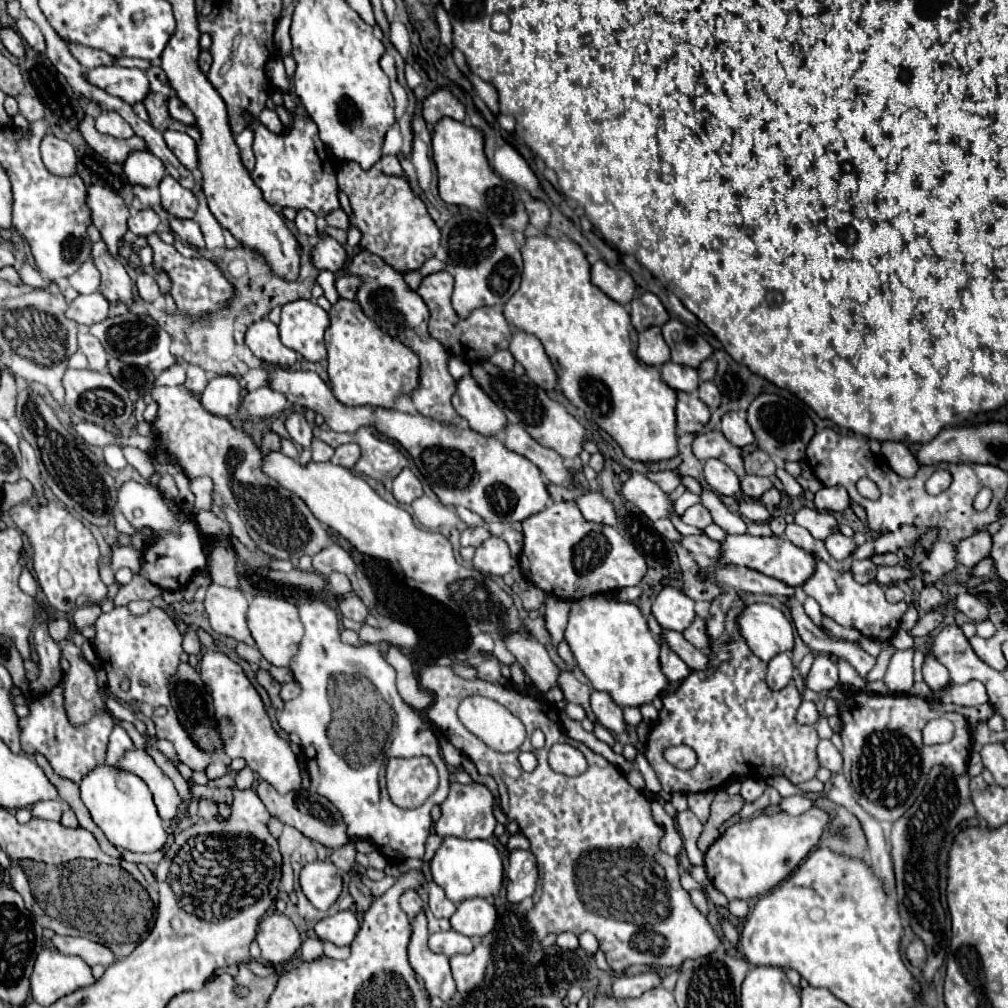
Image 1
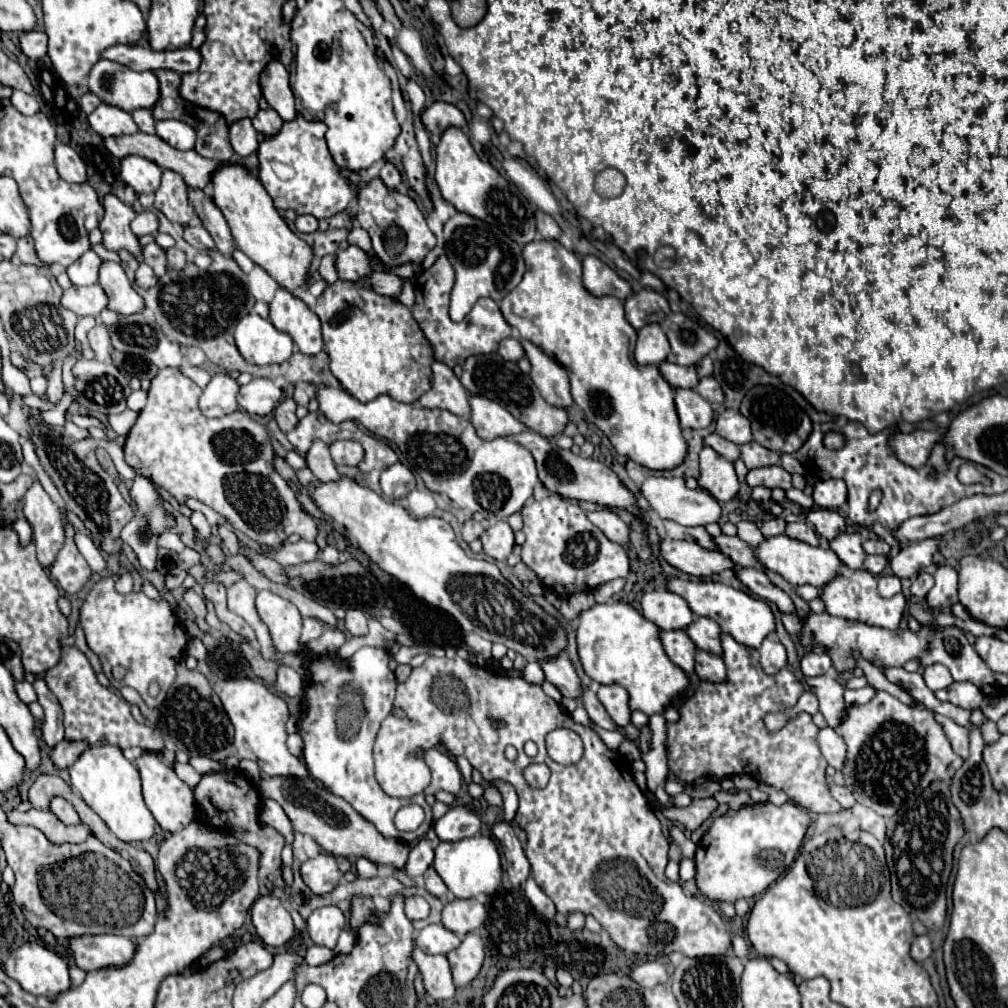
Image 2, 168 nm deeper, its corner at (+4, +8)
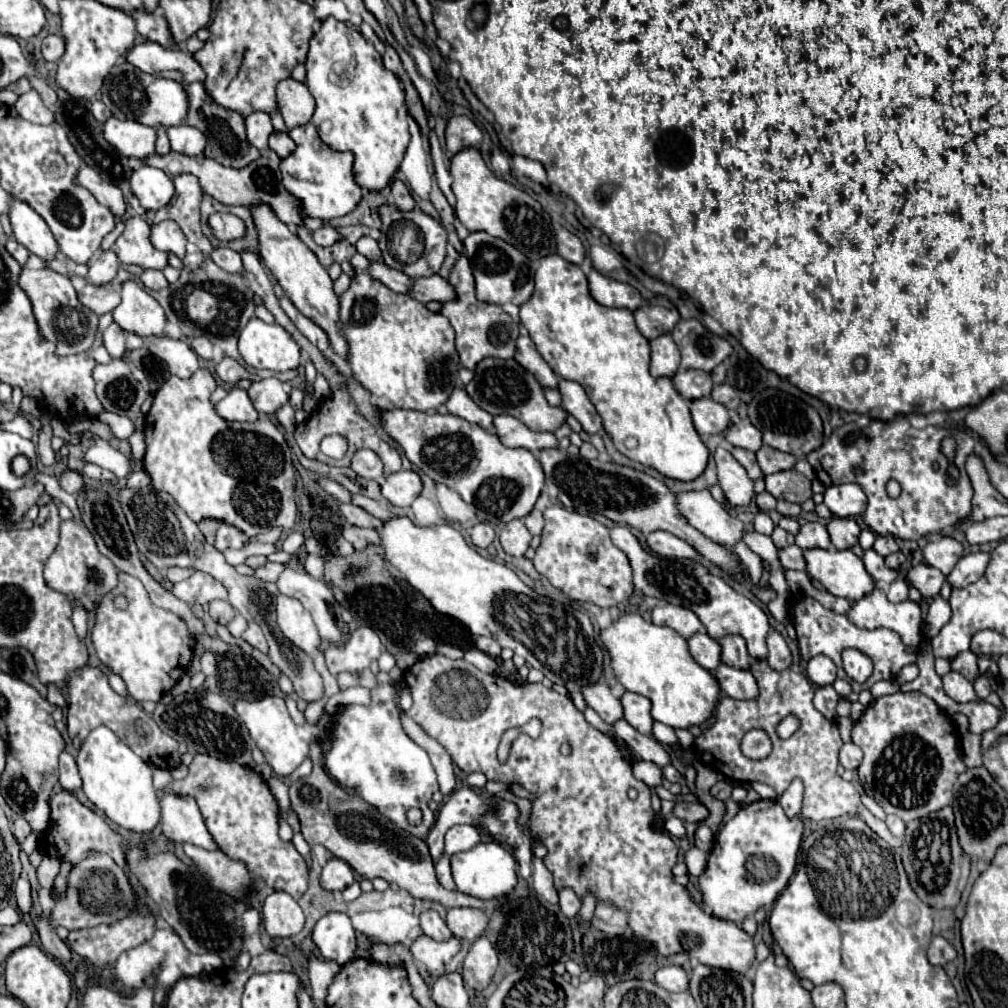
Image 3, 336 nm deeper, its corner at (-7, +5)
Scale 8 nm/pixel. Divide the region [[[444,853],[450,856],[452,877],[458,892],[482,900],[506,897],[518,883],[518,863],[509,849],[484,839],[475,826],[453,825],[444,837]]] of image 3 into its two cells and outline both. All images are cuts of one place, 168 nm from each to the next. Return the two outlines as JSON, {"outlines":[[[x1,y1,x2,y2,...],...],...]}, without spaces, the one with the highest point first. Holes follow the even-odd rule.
{"outlines":[[[453,825,444,837,444,853,448,856,471,850,483,841,483,836,475,826]],[[483,839,467,850,450,856,452,877,458,892,482,900,506,897,518,883,518,863,509,849,495,841]]]}

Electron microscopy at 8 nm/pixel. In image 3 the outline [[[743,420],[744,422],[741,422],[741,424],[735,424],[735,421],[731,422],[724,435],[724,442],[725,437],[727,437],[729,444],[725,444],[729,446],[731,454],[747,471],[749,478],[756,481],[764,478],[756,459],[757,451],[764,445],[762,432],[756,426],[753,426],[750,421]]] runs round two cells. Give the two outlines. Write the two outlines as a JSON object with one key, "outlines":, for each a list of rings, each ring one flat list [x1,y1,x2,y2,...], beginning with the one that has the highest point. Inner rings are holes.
{"outlines":[[[743,419,744,422,741,422,741,424,735,424,735,421,731,422,730,427,728,427,728,430,726,430,726,433,724,435,724,442,725,437,727,437,727,446,729,448,744,448,744,450,750,450,751,452,756,452,763,447,764,442,762,439,762,432,756,428,756,426,753,426,750,421]],[[730,448,731,454,735,457,735,460,743,466,743,469,747,471,749,478,756,481,764,478,764,474,759,467,756,459,756,452,750,450,744,450,744,448]]]}

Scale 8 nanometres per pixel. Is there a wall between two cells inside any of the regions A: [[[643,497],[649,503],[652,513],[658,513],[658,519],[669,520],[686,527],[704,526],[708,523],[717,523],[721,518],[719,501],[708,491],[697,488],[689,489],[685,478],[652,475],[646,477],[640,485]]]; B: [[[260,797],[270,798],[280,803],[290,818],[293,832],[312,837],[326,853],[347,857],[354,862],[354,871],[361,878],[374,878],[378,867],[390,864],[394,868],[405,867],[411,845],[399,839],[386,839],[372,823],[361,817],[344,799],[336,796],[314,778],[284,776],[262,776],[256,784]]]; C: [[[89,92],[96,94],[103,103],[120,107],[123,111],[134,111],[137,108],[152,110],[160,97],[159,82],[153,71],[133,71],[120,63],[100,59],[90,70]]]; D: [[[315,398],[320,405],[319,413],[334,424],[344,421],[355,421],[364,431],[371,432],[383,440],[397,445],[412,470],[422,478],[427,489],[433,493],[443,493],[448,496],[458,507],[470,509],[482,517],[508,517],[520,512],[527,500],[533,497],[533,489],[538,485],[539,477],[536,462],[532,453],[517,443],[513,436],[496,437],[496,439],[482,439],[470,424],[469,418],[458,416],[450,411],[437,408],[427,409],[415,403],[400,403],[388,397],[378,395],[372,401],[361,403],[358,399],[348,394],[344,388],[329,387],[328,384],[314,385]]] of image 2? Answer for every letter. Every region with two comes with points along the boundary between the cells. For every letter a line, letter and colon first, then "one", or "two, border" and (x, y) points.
A: one
B: two, border (353, 860), (356, 857), (362, 856), (379, 865)
C: one
D: one

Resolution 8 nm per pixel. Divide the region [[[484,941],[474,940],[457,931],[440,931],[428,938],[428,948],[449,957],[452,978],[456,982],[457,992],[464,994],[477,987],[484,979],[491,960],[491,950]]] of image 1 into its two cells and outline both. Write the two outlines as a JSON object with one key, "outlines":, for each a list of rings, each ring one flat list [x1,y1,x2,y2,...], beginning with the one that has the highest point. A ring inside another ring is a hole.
{"outlines":[[[440,931,440,933,432,933,428,938,428,948,436,953,453,957,454,955,466,954,472,951,475,940,457,933,457,931]],[[476,940,474,948,466,954,449,957,452,978,456,982,457,992,464,994,477,987,484,979,491,960,491,950,484,941]]]}

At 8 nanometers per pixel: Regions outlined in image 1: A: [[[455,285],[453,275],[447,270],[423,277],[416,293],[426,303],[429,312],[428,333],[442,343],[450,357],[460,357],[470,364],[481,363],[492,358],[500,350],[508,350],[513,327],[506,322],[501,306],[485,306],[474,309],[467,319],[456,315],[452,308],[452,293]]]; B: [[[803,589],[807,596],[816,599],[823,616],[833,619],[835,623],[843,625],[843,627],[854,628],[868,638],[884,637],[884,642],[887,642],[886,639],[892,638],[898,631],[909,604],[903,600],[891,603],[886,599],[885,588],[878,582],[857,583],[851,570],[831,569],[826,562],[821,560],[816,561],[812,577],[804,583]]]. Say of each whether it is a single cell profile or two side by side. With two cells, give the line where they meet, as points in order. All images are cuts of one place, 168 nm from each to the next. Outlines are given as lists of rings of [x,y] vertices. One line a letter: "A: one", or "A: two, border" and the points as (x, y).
A: one
B: one

